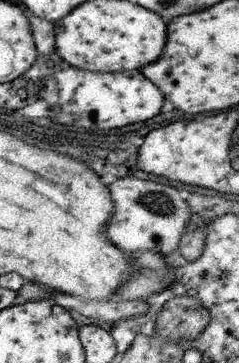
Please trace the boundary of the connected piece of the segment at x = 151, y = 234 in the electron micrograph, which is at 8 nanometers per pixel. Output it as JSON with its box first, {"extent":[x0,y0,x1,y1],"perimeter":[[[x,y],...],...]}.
{"extent":[106,176,193,257],"perimeter":[[[133,176],[112,178],[108,186],[117,209],[110,218],[106,237],[121,251],[131,254],[135,251],[153,251],[164,257],[178,248],[193,217],[183,192],[155,180],[142,180]]]}

